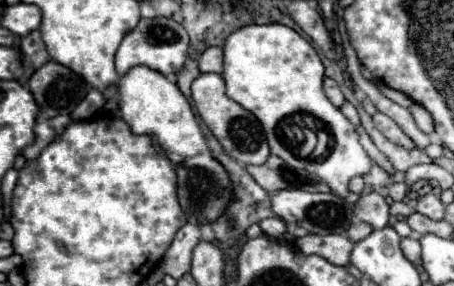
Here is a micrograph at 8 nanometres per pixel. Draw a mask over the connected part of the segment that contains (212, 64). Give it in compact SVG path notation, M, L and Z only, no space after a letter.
M210 47L200 55L200 71L202 73L222 73L222 49Z

